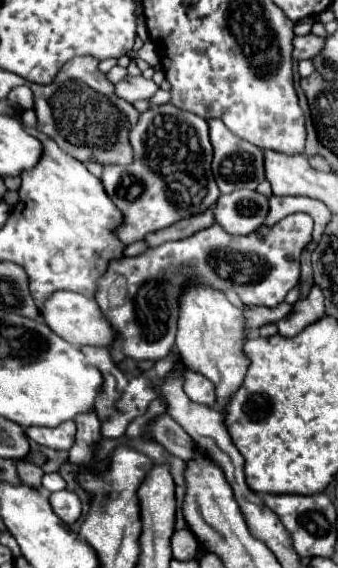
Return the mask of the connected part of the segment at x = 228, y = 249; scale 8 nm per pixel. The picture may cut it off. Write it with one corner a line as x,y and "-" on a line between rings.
293,213
273,227
259,227
247,237
235,237
211,225
183,241
163,243
137,257
113,259
97,279
93,301
113,325
115,339
111,357
115,363
131,357
135,361
159,361
175,345
179,293
189,277
207,281
219,291
235,291
249,305
279,305
287,291
299,281
299,255
311,241
313,219
307,213

